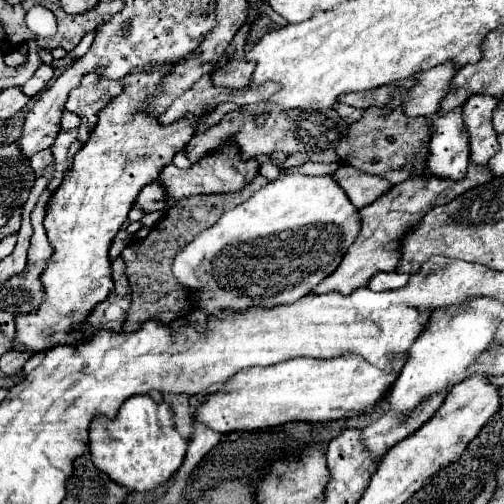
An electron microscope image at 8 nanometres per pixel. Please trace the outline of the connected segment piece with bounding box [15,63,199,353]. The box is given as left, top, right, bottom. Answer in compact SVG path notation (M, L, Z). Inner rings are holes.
M153 63L151 71L131 71L127 77L123 77L123 91L111 99L101 111L99 121L95 129L89 135L89 141L77 151L73 157L71 169L65 173L59 189L53 193L51 201L47 203L47 215L45 215L45 231L49 237L49 243L53 245L55 253L49 259L49 265L45 273L41 275L41 281L45 285L45 299L41 307L35 313L21 315L17 319L17 335L15 335L15 351L47 351L55 345L73 345L75 339L71 337L73 325L83 323L93 307L107 299L107 295L113 289L113 269L109 259L109 247L113 243L113 237L125 223L129 209L133 207L139 191L155 181L159 177L159 171L171 163L173 155L181 151L191 137L197 131L199 117L193 113L187 113L183 119L173 121L169 125L159 123L157 117L149 115L149 103L155 99L159 91L159 83L167 71L171 71L173 63Z

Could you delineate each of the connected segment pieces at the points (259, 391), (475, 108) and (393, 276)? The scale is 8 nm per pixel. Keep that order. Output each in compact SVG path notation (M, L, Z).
M345 355L339 359L311 359L311 357L299 357L299 359L289 359L277 365L269 367L251 367L237 371L229 381L225 381L215 393L199 403L193 409L193 419L207 425L215 433L233 433L233 431L253 431L253 429L267 429L267 427L277 427L285 425L291 421L335 421L341 417L353 417L365 411L371 411L375 403L391 389L391 385L397 379L397 373L401 371L403 363L407 363L407 355L395 355L393 359L393 371L387 375L385 371L379 371L371 367L363 357L359 355Z
M475 93L463 105L465 125L471 139L471 161L477 165L487 165L487 161L499 151L497 133L491 125L491 113L501 97L491 97Z
M379 271L377 275L371 277L371 281L367 283L367 287L371 291L389 291L389 289L399 289L409 281L407 273L399 273L399 271Z

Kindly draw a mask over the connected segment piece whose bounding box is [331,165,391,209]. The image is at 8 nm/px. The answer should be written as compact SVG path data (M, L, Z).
M345 165L331 175L335 177L335 181L341 183L343 191L347 193L347 197L351 199L351 203L357 209L367 207L369 203L379 199L387 189L391 189L391 183L387 179L383 179L379 175L363 173L351 165Z

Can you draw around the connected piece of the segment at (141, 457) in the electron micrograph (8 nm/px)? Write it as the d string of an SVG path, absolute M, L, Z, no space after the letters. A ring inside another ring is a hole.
M135 395L135 397L127 399L121 405L121 409L113 421L97 417L91 423L91 443L89 443L93 465L99 471L103 471L105 475L109 475L109 479L113 483L123 485L127 491L145 493L145 491L153 491L159 485L167 483L173 477L173 473L181 467L181 463L185 459L185 451L187 451L187 441L175 431L171 417L173 417L171 407L167 403L153 401L149 395Z

